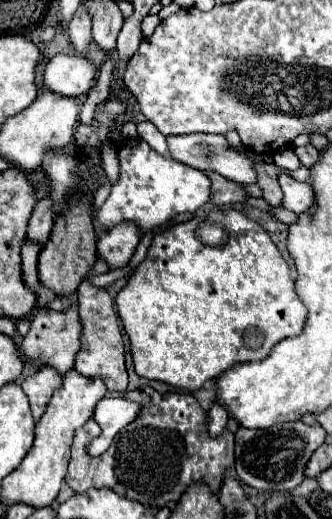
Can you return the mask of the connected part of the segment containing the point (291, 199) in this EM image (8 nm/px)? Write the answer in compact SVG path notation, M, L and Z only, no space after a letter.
M280 174L280 186L284 192L284 208L300 214L312 208L314 192L308 182L298 182L286 174Z

